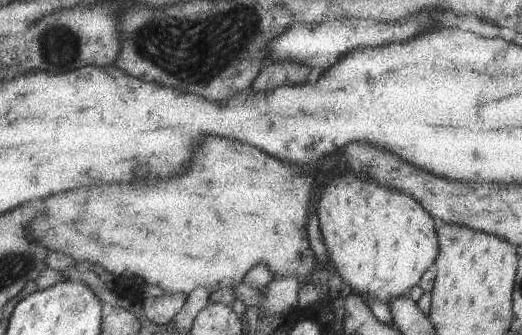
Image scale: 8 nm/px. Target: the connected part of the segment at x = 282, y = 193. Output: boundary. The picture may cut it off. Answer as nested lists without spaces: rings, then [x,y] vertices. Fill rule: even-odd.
[[[206,137],[200,147],[194,151],[194,161],[190,165],[190,169],[186,169],[182,175],[174,175],[166,181],[158,181],[152,185],[132,185],[132,183],[112,183],[112,185],[92,185],[92,187],[80,187],[80,189],[72,189],[66,193],[56,193],[52,197],[44,199],[46,205],[46,213],[38,215],[36,219],[32,219],[32,239],[34,241],[42,241],[42,245],[50,251],[50,253],[66,253],[70,257],[74,257],[78,263],[94,263],[98,267],[106,267],[106,271],[114,273],[114,277],[140,277],[146,281],[146,285],[158,285],[164,293],[168,295],[176,295],[176,293],[192,293],[198,287],[210,287],[212,293],[216,289],[222,287],[230,287],[234,289],[240,281],[244,281],[244,277],[248,275],[248,271],[252,271],[254,265],[258,263],[266,263],[272,267],[276,277],[292,277],[292,275],[300,275],[302,281],[306,281],[308,277],[312,277],[314,269],[316,269],[316,255],[310,247],[310,241],[306,237],[306,225],[308,225],[308,207],[310,207],[310,195],[312,195],[312,187],[314,187],[314,173],[308,173],[302,167],[290,165],[286,161],[280,161],[276,157],[270,157],[268,153],[264,153],[258,147],[252,147],[248,143],[240,143],[234,139],[222,139],[222,137]]]

